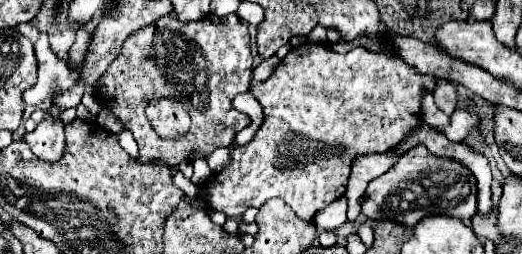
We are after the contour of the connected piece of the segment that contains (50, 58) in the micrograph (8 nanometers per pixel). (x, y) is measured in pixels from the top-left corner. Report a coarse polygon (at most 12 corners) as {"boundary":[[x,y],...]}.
{"boundary":[[35,43],[36,84],[23,93],[27,105],[57,97],[57,87],[79,78],[49,47]]}

